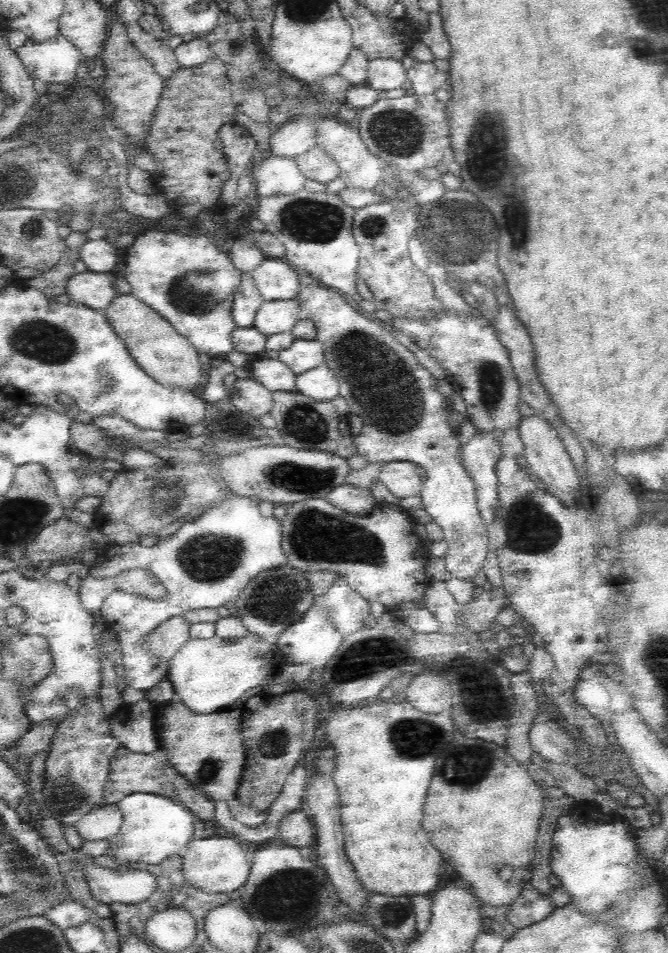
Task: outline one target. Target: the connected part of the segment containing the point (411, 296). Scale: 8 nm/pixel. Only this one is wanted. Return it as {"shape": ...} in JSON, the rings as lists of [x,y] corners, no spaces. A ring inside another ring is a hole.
{"shape":[[[402,197],[382,198],[354,211],[352,236],[358,243],[360,256],[356,276],[371,290],[376,310],[388,310],[394,319],[430,318],[444,313],[440,300],[434,298],[430,278],[414,268],[406,250],[408,240],[417,230],[417,216],[408,199]]]}

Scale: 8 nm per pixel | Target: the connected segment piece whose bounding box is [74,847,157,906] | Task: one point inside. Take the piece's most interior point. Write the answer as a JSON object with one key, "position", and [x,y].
{"position":[128,885]}

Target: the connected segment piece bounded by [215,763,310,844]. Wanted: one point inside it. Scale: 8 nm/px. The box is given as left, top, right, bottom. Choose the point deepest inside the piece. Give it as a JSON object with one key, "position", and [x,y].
{"position":[293,792]}

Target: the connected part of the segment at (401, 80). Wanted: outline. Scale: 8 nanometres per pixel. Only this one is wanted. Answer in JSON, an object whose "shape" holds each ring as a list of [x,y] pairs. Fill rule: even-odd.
{"shape":[[[394,58],[369,60],[365,84],[374,90],[394,90],[404,85],[406,80],[407,69],[400,60]]]}

